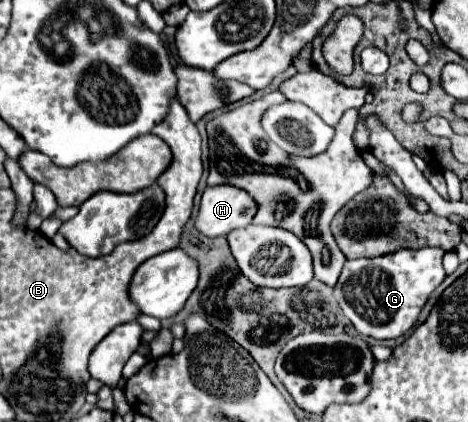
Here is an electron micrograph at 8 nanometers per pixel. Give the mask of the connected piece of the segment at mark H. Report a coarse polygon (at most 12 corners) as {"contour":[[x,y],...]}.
{"contour":[[232,185],[206,187],[194,227],[220,237],[250,225],[256,203]]}

